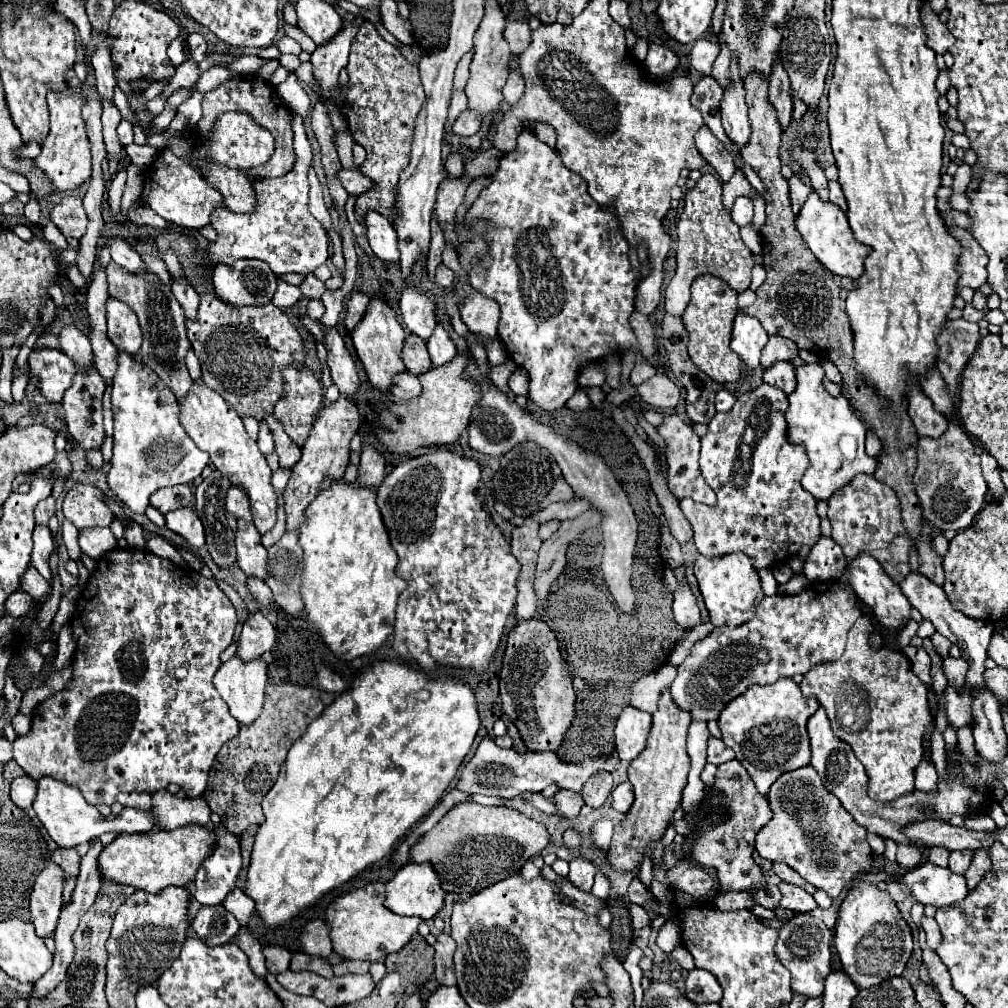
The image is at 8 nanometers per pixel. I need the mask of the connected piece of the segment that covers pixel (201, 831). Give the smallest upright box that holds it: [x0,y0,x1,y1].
[99,825,213,893]

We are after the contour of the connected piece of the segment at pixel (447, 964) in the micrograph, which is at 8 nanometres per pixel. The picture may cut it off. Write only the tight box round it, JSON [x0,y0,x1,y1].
[435,933,455,985]

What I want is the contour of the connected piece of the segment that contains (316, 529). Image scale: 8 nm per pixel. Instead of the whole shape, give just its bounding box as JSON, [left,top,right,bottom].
[299,481,407,661]

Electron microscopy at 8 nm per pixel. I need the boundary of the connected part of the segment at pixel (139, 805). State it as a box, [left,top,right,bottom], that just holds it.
[117,793,151,809]

